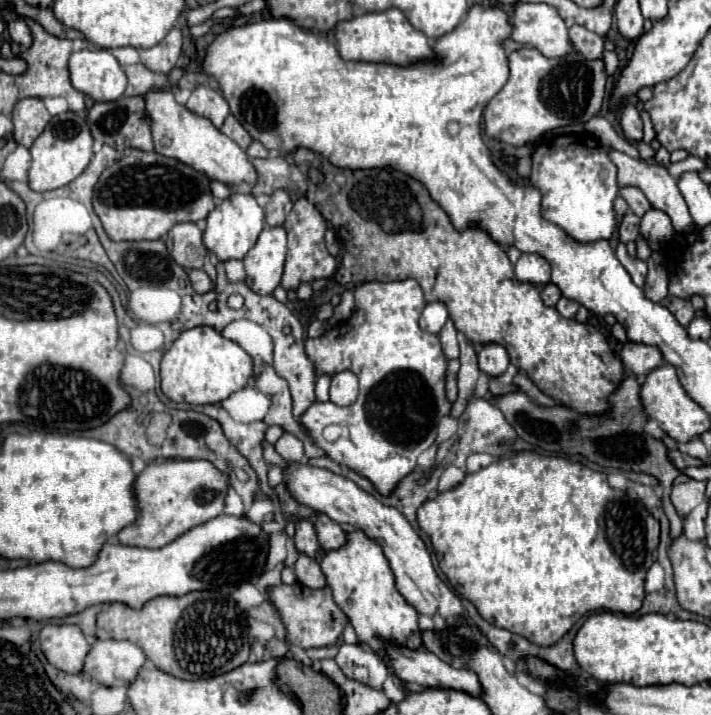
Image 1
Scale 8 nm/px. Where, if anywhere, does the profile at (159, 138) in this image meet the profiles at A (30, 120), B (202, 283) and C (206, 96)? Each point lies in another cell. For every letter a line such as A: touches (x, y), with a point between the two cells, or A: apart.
A: apart
B: apart
C: touches (200, 115)

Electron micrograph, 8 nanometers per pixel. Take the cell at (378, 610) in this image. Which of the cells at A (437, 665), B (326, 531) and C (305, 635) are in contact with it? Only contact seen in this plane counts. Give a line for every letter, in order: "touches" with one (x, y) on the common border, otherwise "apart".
A: touches (399, 645)
B: touches (340, 547)
C: touches (337, 603)

